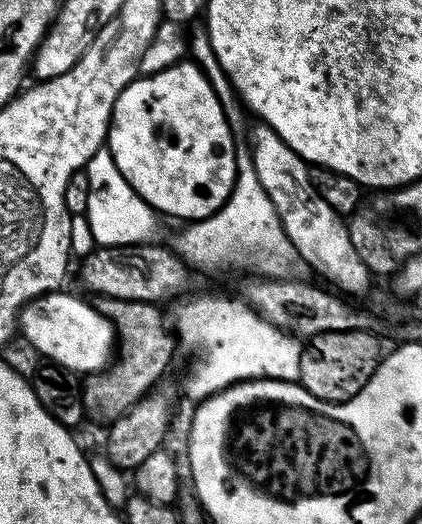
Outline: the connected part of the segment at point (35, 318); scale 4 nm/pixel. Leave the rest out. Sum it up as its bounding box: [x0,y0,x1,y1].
[21,291,115,375]

